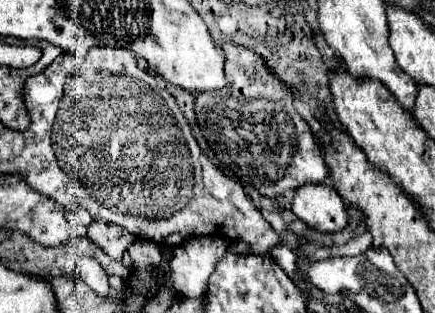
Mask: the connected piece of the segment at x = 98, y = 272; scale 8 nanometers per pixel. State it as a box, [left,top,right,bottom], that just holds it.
[77,259,109,295]

